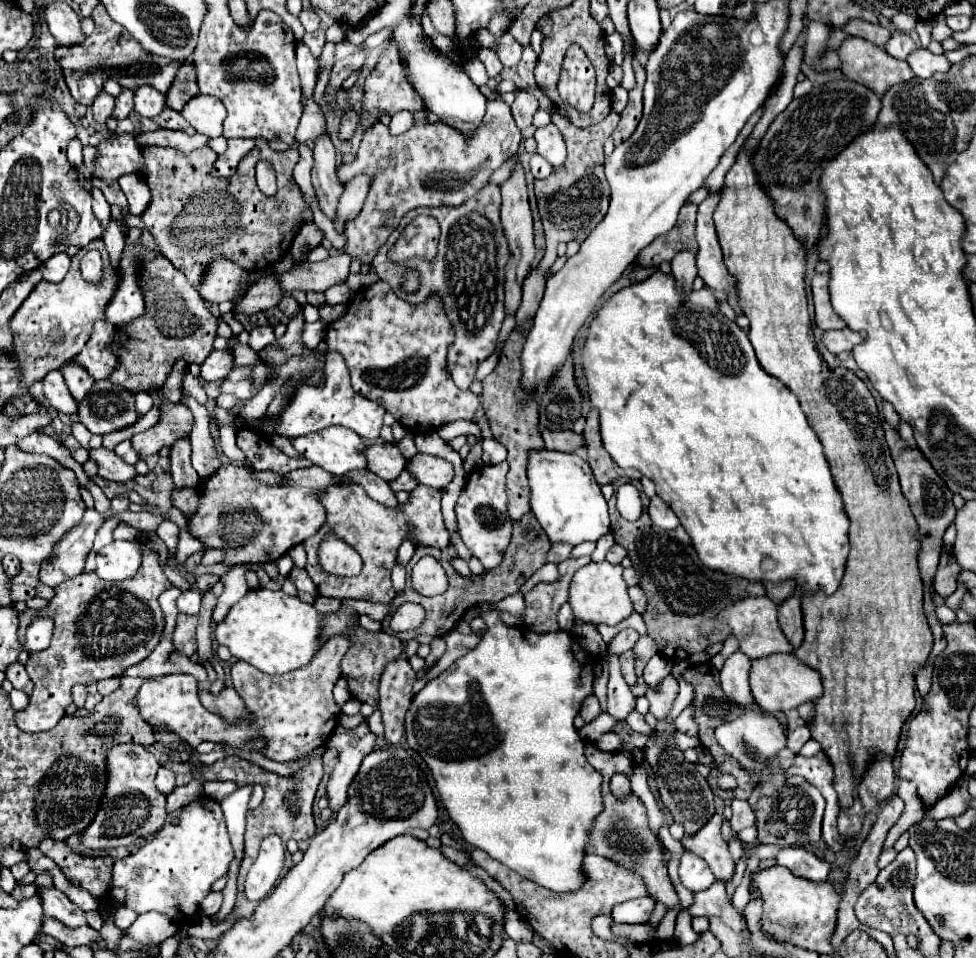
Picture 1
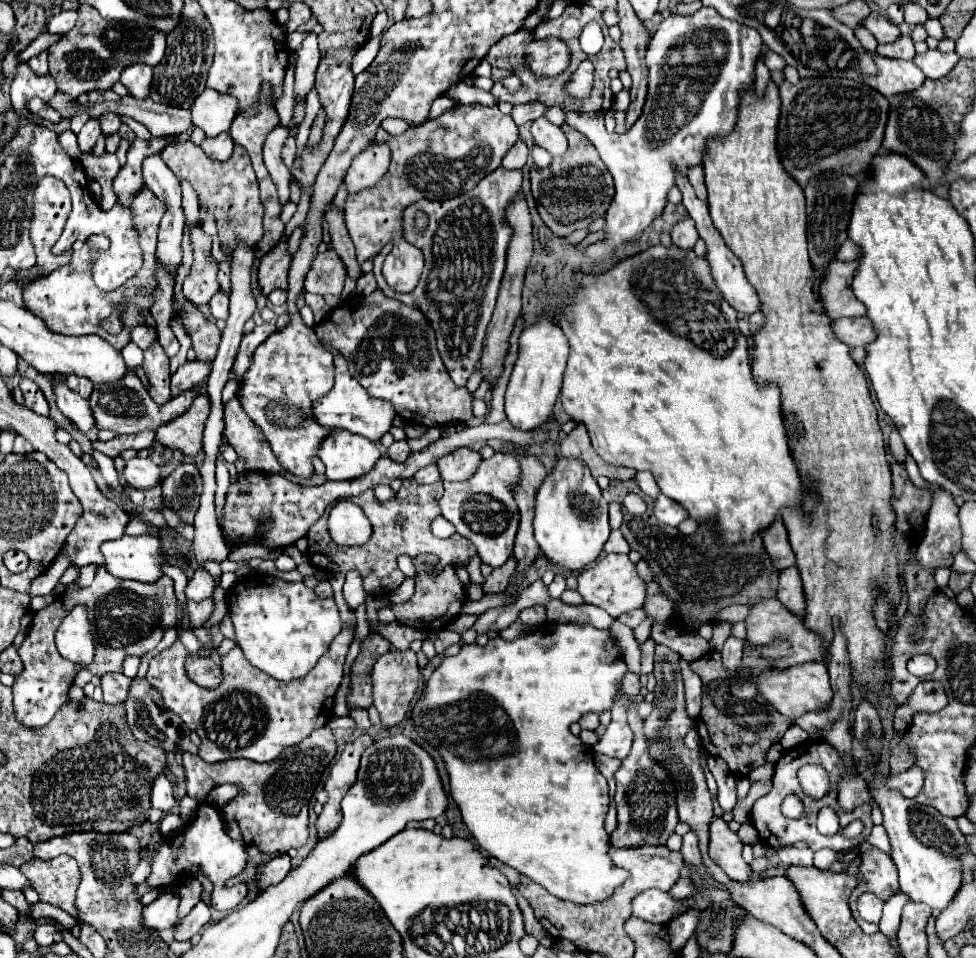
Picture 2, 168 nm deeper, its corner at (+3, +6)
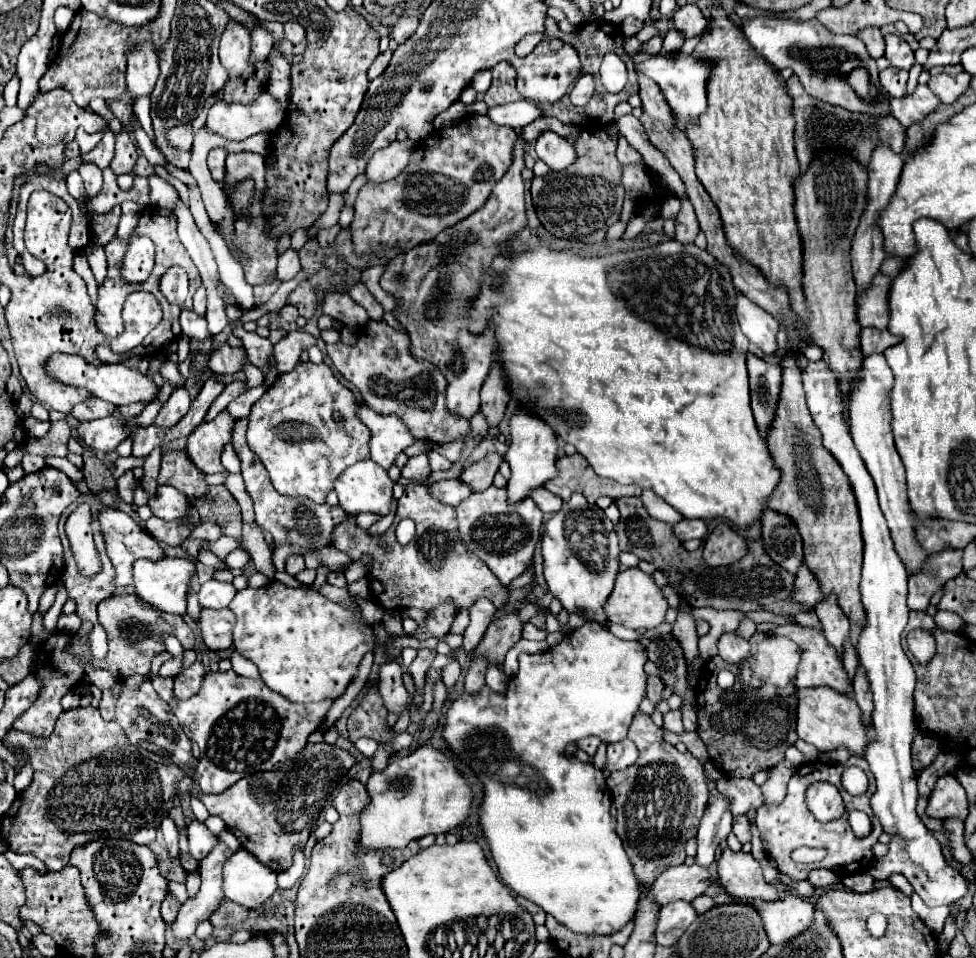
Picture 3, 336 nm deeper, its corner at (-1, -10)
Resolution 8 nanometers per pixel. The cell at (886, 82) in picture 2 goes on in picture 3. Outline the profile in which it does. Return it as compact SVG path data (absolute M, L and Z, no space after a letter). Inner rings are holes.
M918 84L912 94L890 98L890 114L906 126L912 124L912 120L922 120L922 116L930 114L938 104L940 100L932 94L932 90L924 84Z

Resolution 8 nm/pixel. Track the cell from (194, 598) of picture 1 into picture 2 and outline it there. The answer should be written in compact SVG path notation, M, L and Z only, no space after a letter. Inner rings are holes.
M200 568L200 570L194 572L194 576L190 578L190 582L186 586L186 598L200 602L204 598L210 598L212 592L214 592L214 588L216 588L214 576L210 572L206 572L206 570Z

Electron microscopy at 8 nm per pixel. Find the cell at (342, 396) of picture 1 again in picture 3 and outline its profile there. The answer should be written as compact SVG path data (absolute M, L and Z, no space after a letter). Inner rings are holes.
M358 404L356 416L364 426L370 428L370 458L386 470L394 464L398 452L414 442L410 430L394 414L382 416L370 410L366 404Z

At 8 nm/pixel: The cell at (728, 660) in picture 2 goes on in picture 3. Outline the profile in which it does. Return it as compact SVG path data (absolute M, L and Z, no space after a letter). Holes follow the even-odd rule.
M734 632L722 634L718 640L718 654L724 662L728 664L738 664L742 662L750 652L750 644L742 638L738 638Z

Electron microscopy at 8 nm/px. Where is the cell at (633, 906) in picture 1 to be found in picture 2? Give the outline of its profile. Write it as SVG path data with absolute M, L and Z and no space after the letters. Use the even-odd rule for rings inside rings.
M646 890L632 902L632 914L654 924L666 924L668 920L688 912L690 908L682 902L672 898L672 894L662 890Z

